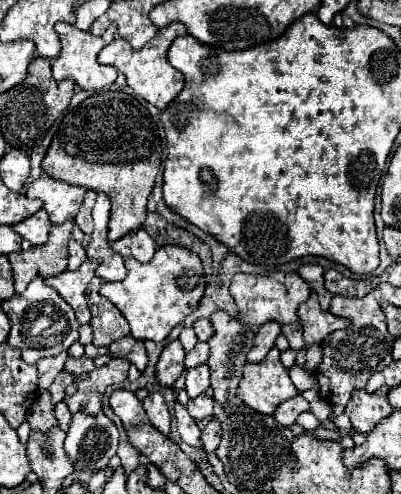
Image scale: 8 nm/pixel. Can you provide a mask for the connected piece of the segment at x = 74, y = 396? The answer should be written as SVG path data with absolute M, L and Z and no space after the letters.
M111 358L105 366L99 366L87 374L75 378L73 386L65 394L65 402L69 410L97 414L101 412L101 400L109 386L119 384L127 378L129 360L125 358Z

